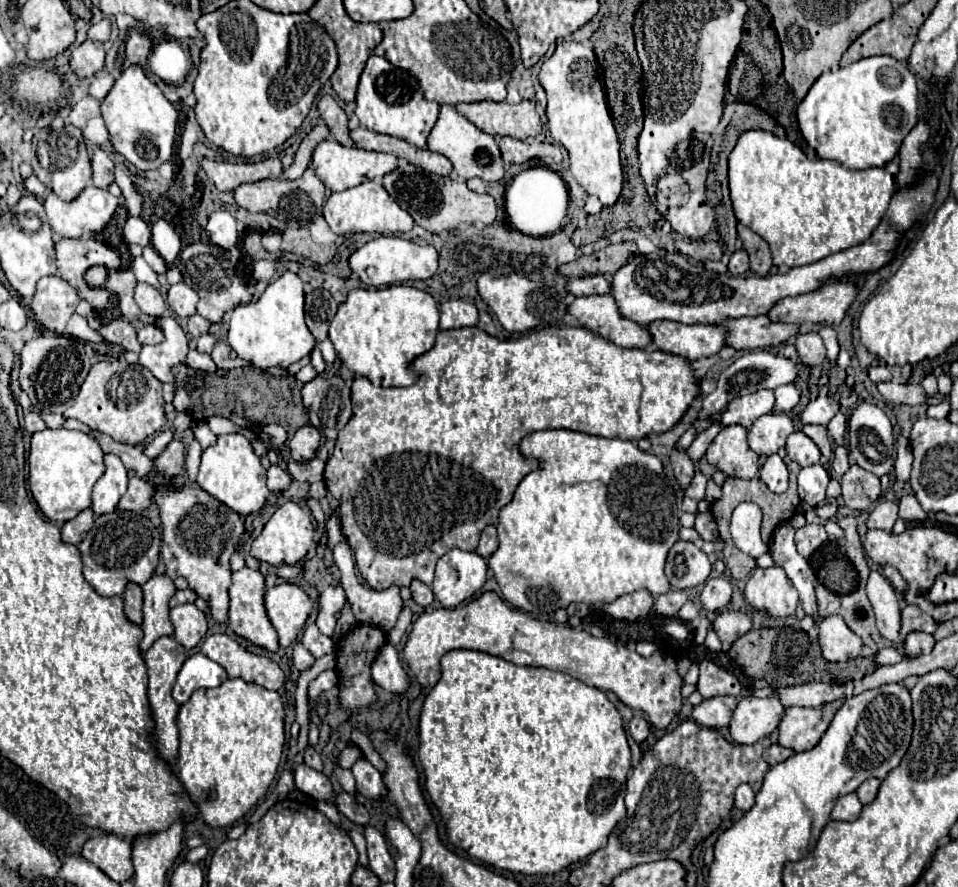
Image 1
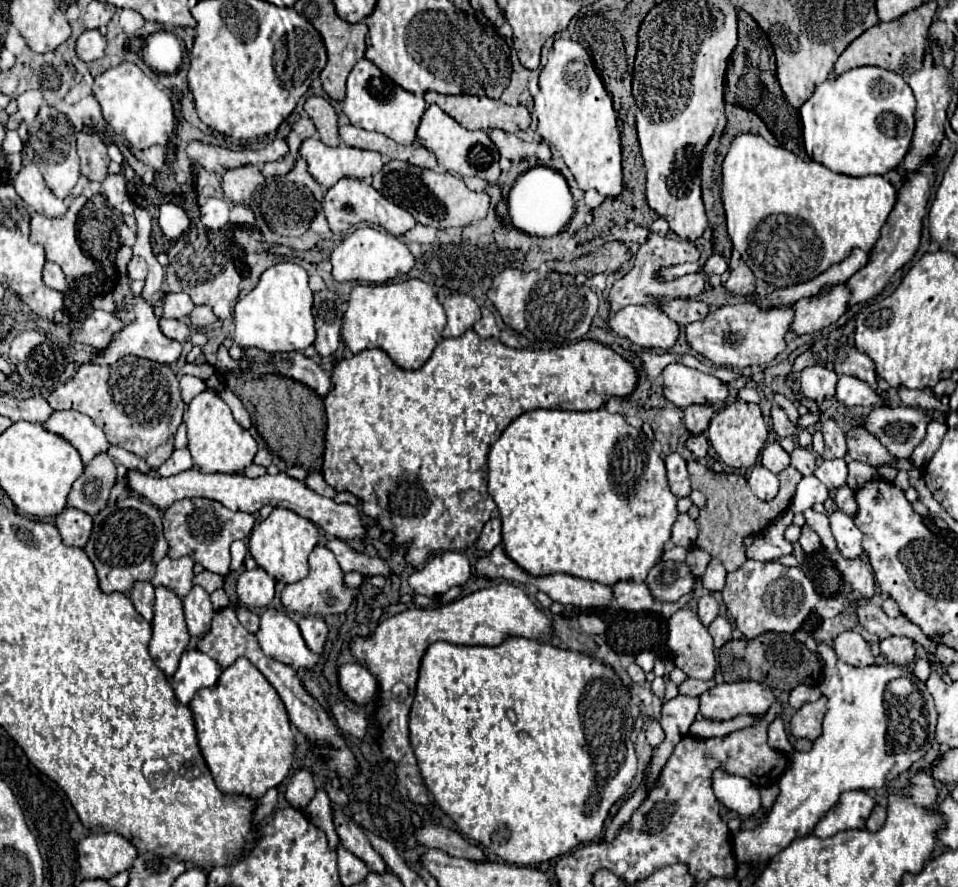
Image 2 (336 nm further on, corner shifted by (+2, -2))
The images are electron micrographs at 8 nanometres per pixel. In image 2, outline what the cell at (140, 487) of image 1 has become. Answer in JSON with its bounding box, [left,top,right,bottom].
[68,453,114,515]

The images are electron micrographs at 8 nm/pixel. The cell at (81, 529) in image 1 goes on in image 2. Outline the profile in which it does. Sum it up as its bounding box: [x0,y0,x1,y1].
[56,507,92,547]

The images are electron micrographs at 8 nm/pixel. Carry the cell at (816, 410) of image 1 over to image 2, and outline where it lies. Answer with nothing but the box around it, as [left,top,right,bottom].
[836,377,880,407]

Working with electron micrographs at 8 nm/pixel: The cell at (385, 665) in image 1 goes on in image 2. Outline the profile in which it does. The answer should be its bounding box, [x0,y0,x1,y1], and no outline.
[338,663,378,707]

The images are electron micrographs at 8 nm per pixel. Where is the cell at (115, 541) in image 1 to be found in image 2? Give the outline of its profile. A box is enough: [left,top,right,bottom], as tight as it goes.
[84,497,168,593]

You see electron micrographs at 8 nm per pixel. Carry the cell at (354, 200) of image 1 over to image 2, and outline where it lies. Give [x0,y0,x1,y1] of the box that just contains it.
[322,179,416,237]

